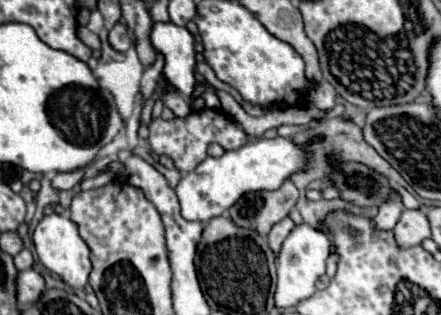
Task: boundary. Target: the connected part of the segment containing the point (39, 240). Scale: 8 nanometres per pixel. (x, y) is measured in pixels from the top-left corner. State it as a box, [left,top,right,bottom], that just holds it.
[34,214,92,290]

